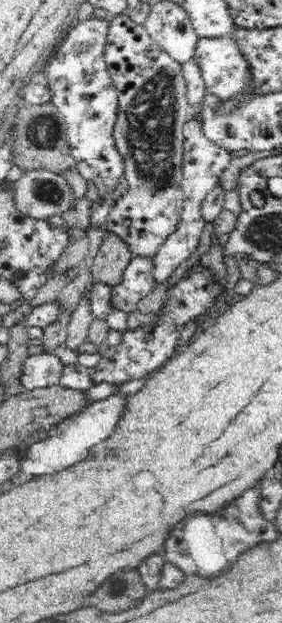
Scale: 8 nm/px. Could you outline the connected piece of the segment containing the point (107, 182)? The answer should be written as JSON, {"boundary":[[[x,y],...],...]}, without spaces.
{"boundary":[[[86,19],[78,23],[74,29],[70,29],[66,39],[58,47],[56,59],[52,59],[44,69],[51,93],[49,102],[65,119],[74,166],[86,179],[86,199],[92,203],[91,209],[88,209],[88,223],[94,231],[104,231],[108,228],[110,209],[125,190],[127,182],[123,176],[122,162],[112,141],[112,125],[116,119],[118,101],[110,77],[106,73],[106,63],[102,59],[106,45],[106,29],[106,19]]]}

